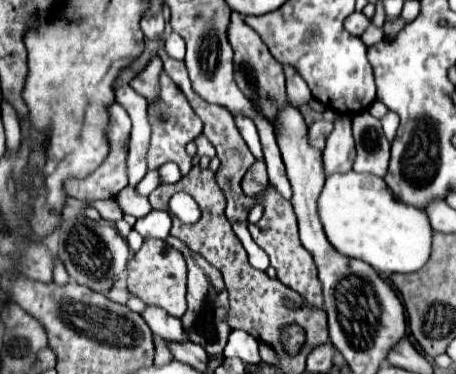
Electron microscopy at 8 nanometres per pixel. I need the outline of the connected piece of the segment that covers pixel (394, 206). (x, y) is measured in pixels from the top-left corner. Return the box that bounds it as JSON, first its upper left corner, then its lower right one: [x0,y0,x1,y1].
[319,172,433,276]

